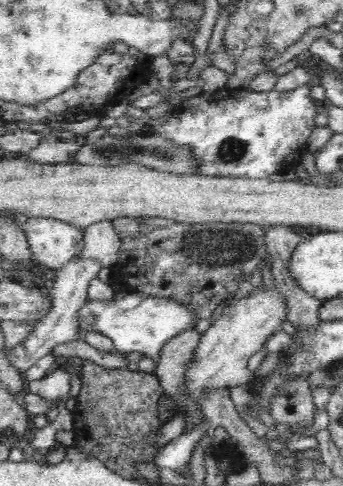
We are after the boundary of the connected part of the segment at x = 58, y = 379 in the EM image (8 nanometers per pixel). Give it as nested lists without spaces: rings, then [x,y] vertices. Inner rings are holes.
[[[54,367],[43,378],[30,381],[29,392],[59,404],[60,401],[69,397],[72,374],[71,371],[67,372],[67,370]]]

